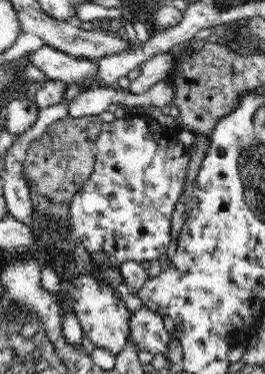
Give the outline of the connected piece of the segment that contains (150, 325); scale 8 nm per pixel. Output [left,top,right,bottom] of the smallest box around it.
[129,307,172,354]

